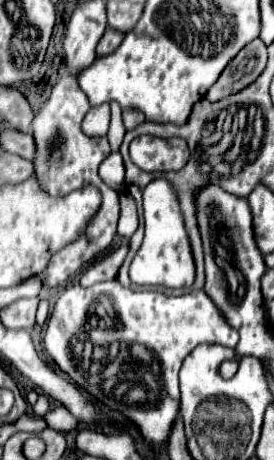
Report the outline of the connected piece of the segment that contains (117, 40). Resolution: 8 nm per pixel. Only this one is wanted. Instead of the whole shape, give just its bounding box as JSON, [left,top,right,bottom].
[97,28,125,54]

